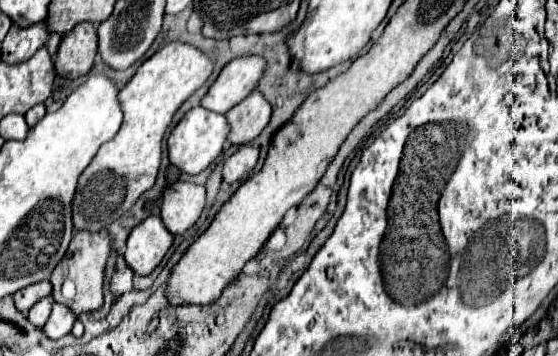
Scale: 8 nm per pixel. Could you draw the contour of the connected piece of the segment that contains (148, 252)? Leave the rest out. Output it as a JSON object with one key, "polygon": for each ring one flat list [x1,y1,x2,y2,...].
{"polygon":[[149,216,133,228,127,240,125,262,127,266,139,274,149,274,167,254,173,244,173,234,165,228,159,216]]}

